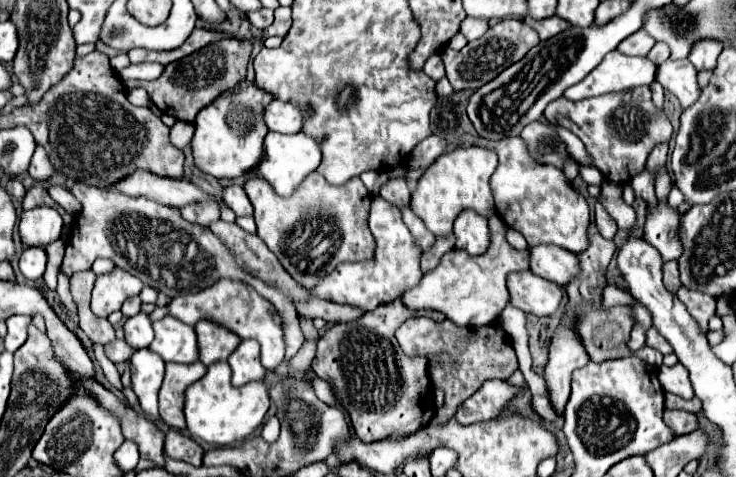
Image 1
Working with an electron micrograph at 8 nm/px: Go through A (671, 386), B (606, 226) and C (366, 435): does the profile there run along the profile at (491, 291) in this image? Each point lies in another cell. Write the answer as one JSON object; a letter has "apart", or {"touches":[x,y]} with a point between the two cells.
{"A":"apart","B":"apart","C":{"touches":[422,309]}}

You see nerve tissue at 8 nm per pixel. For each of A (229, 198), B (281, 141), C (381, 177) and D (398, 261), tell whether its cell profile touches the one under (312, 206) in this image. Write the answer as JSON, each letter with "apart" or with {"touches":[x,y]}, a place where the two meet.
{"A":{"touches":[248,200]},"B":{"touches":[292,191]},"C":{"touches":[365,186]},"D":{"touches":[355,261]}}

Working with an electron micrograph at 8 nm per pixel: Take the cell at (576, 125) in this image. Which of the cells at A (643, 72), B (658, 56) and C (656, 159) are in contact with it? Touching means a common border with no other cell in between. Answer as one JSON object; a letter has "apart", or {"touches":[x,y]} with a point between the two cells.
{"A":{"touches":[603,95]},"B":"apart","C":{"touches":[652,150]}}

